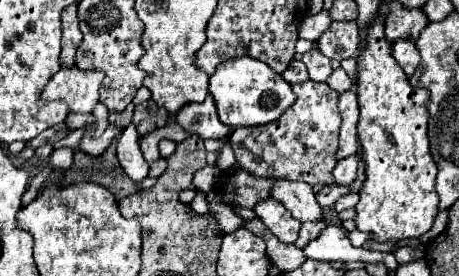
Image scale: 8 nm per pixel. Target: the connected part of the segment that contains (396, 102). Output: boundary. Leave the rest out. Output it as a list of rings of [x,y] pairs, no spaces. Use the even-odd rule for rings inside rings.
[[[377,17],[375,25],[367,35],[367,49],[357,57],[357,97],[359,97],[359,145],[361,157],[365,161],[365,183],[359,191],[359,203],[355,205],[357,229],[371,233],[371,239],[385,243],[385,241],[401,241],[409,237],[421,237],[425,231],[431,229],[439,197],[435,193],[435,175],[437,165],[429,153],[429,139],[427,139],[427,101],[429,93],[423,87],[411,87],[409,79],[405,77],[403,69],[395,63],[391,55],[391,43],[383,35],[383,17]]]

